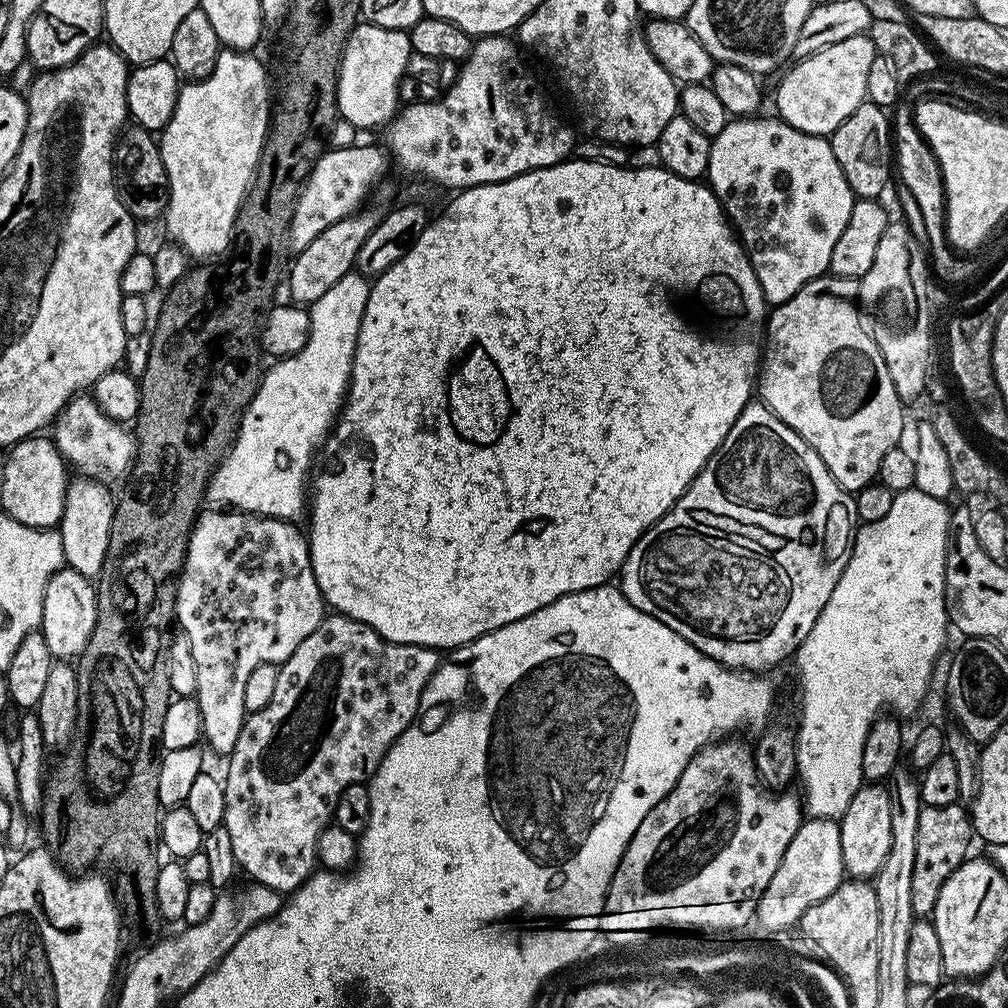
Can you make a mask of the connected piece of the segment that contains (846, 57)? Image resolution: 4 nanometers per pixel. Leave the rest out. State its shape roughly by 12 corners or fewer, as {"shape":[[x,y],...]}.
{"shape":[[871,35],[797,59],[776,88],[779,119],[831,137],[860,104]]}

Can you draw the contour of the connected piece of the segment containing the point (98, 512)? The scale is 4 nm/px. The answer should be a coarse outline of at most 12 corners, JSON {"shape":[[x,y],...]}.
{"shape":[[73,479],[58,525],[65,565],[99,577],[114,496]]}

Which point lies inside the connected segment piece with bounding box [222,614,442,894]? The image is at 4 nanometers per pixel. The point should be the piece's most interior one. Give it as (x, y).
(342, 699)

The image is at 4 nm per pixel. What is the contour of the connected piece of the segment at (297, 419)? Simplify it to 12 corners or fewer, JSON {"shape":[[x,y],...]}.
{"shape":[[353,270],[308,308],[208,482],[213,505],[299,521],[348,395]]}

